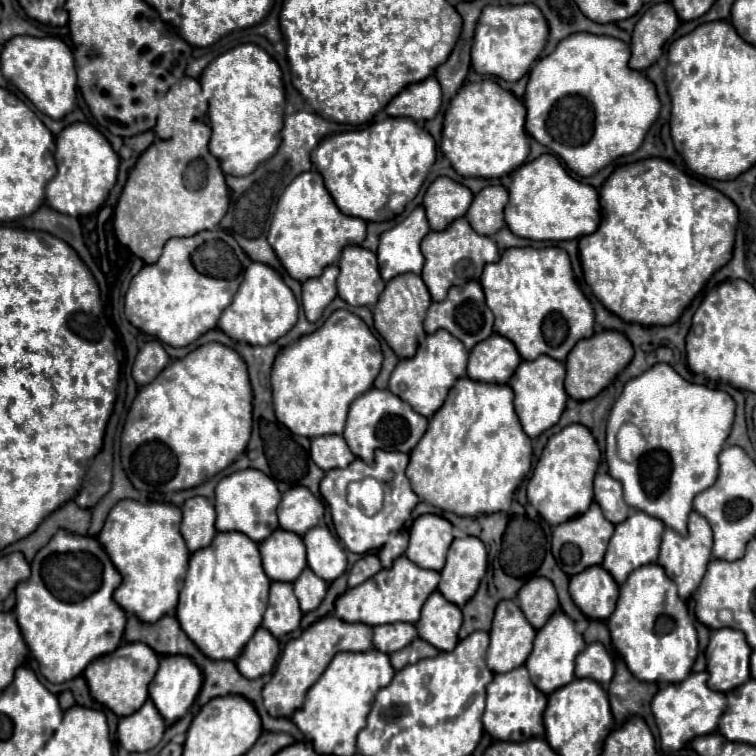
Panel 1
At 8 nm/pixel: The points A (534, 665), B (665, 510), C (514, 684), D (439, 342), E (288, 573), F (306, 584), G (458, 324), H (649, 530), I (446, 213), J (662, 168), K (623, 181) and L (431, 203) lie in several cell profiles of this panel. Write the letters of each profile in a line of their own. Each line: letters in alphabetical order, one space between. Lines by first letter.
A
B
C
D
E
F
G
H
I L
J K

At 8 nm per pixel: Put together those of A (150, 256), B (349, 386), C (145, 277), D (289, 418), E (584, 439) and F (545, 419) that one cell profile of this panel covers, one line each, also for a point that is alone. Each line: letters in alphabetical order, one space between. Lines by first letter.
A
B D
C
E
F

